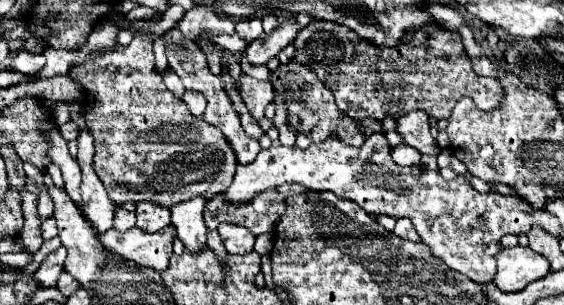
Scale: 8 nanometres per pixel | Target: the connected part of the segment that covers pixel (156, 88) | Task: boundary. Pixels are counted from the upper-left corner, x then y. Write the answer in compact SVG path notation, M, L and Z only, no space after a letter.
M137 32L129 46L117 44L113 50L91 52L83 64L71 66L69 76L77 84L81 84L85 92L83 98L85 122L89 126L89 134L95 140L93 168L99 180L105 184L109 198L119 202L159 200L157 204L169 208L177 202L195 198L197 194L211 200L221 190L225 190L233 180L237 158L229 142L225 142L221 130L215 130L215 126L209 126L201 118L193 118L185 102L181 98L175 98L165 88L163 78L153 70L153 34Z

